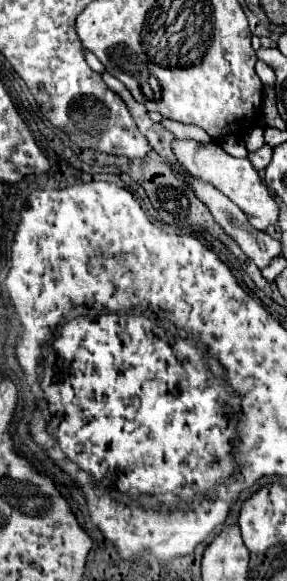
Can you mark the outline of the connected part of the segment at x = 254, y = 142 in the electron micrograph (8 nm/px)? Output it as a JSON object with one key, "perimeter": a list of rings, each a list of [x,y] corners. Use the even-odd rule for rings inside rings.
{"perimeter":[[[253,128],[253,130],[247,134],[247,138],[245,138],[245,146],[247,146],[249,152],[259,150],[263,144],[265,144],[265,140],[263,140],[263,128]]]}

